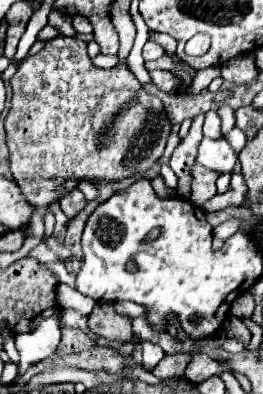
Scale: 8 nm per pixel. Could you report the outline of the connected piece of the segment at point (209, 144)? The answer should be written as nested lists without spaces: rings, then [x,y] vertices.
[[[205,137],[199,143],[197,163],[201,163],[207,169],[213,169],[213,171],[229,173],[237,163],[237,153],[233,151],[233,147],[227,143],[225,137],[221,137],[221,139],[207,139]]]

